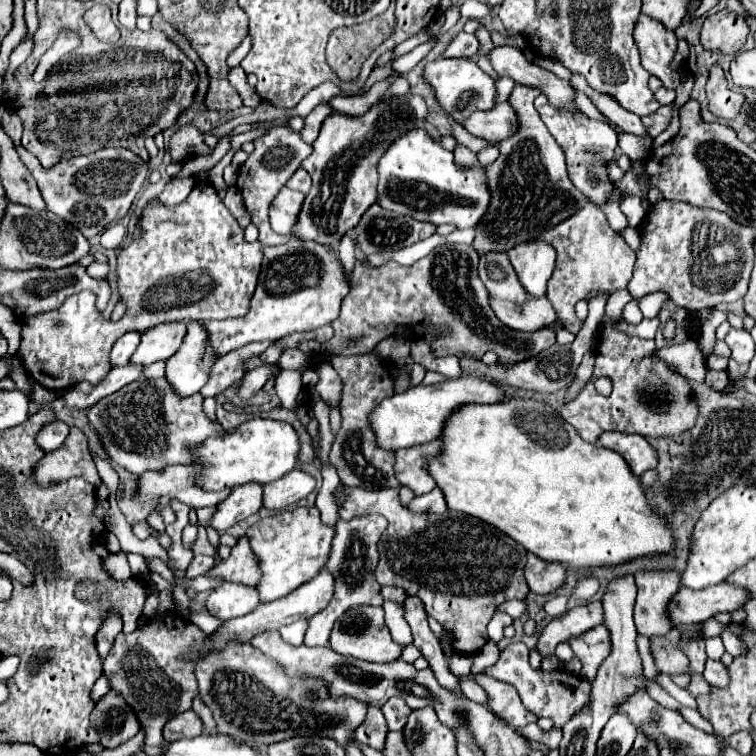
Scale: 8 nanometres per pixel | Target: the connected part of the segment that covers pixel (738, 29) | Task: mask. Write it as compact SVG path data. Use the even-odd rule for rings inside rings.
M721 10L705 18L701 30L701 44L709 50L737 52L745 44L749 32L751 30L743 16L737 16L729 10Z

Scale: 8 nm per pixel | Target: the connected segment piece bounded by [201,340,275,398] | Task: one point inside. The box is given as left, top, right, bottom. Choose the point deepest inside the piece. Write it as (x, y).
(227, 369)

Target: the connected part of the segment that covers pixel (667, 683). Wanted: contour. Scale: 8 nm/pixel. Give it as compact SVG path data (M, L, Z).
M659 674L659 678L657 678L657 682L681 704L681 706L689 706L689 708L697 708L697 702L695 702L695 698L685 690L685 688L679 688L667 674Z

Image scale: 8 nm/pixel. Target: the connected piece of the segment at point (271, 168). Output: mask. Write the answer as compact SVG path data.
M277 126L271 128L263 138L255 140L255 150L249 154L247 162L239 168L239 178L237 178L237 188L243 196L243 204L247 212L251 214L253 224L259 228L259 242L263 246L275 246L275 244L285 244L289 236L281 236L271 230L269 226L269 206L273 202L273 196L279 194L279 190L287 184L287 180L295 174L295 170L301 166L301 162L311 154L311 146L301 140L301 136L289 128Z

